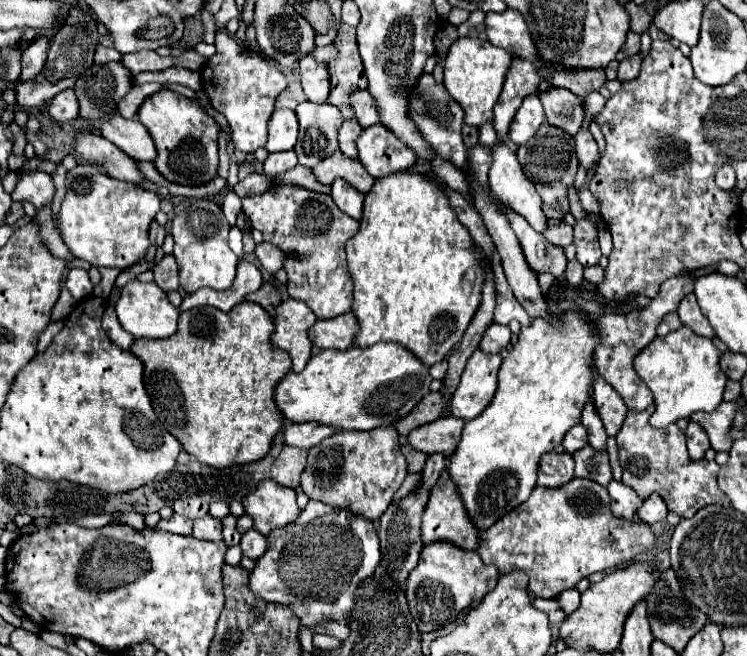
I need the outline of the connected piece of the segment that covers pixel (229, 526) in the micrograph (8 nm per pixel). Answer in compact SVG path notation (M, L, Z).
M229 515L229 517L225 517L223 519L223 541L225 541L225 545L237 545L239 543L239 539L241 539L241 535L237 533L237 529L235 529L235 523L237 523L237 517L235 515Z

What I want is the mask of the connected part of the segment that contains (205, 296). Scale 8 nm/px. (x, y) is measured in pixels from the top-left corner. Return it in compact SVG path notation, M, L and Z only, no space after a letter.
M243 259L237 265L237 277L235 277L233 285L225 293L217 293L213 289L199 289L183 299L181 311L193 309L193 307L203 307L203 305L211 305L221 311L231 311L231 307L241 303L249 293L257 291L259 287L261 287L259 267L255 263Z

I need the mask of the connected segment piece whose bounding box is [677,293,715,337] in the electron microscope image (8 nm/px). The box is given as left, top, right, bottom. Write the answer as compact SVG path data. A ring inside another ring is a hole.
M689 293L689 295L683 297L683 301L679 303L677 313L679 313L679 319L683 321L683 325L691 327L697 335L715 337L715 333L713 333L713 329L711 329L711 325L707 321L707 317L701 313L701 309L699 309L697 299L695 299L693 293Z

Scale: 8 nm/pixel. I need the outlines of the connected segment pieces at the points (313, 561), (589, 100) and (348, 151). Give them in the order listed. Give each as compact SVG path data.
M309 501L291 525L273 529L267 541L269 549L255 561L255 569L249 573L249 589L267 603L291 607L307 629L315 629L325 619L349 621L361 581L373 577L381 561L379 537L371 521L319 501Z
M598 91L589 93L584 99L585 117L591 119L596 116L603 110L605 103L605 98Z
M355 117L345 119L341 129L339 129L339 149L341 153L345 153L345 157L357 159L357 147L355 147L355 139L361 135L361 127L357 125Z

